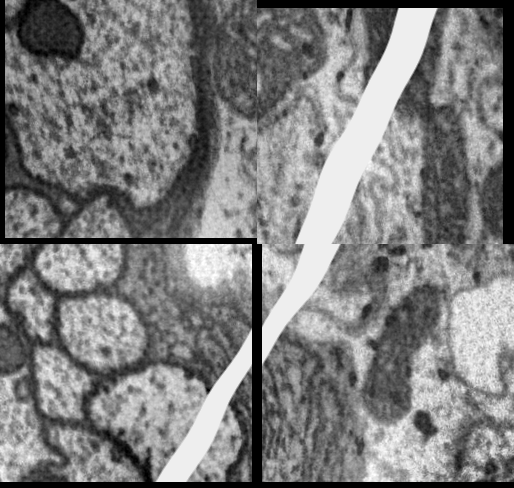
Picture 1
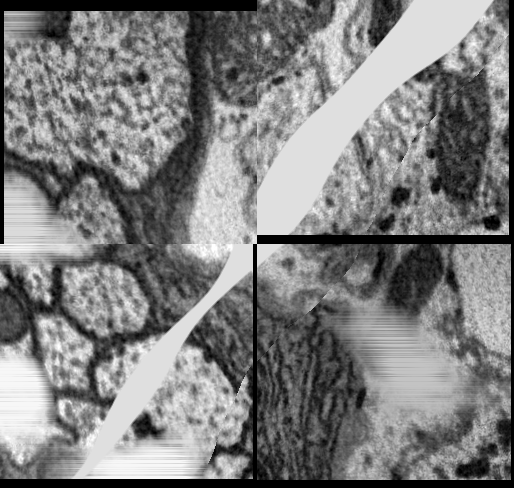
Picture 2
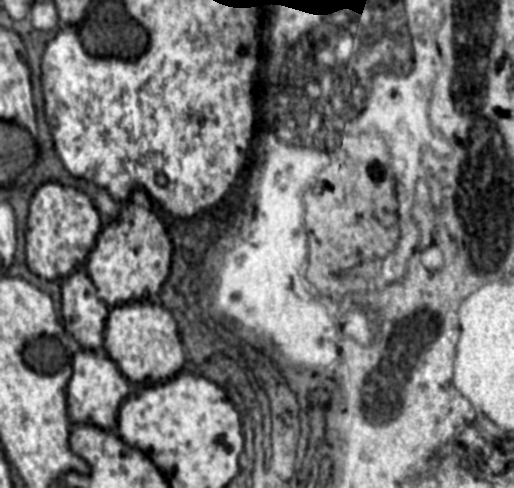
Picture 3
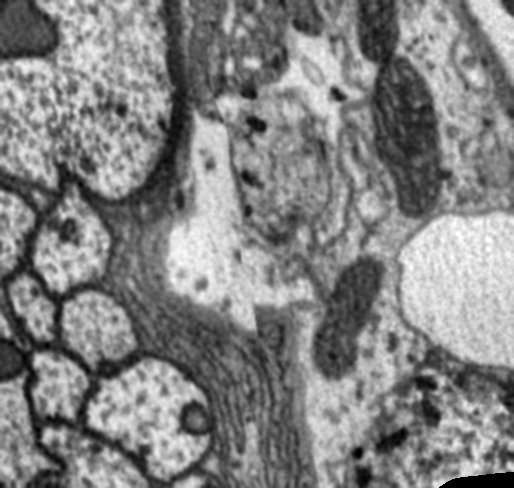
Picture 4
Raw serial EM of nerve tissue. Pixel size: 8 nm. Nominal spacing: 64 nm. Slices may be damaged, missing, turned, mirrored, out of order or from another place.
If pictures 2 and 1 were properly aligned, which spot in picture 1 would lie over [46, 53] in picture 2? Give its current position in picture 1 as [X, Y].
[60, 72]

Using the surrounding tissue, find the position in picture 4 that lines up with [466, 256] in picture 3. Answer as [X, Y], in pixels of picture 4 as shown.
[402, 196]

